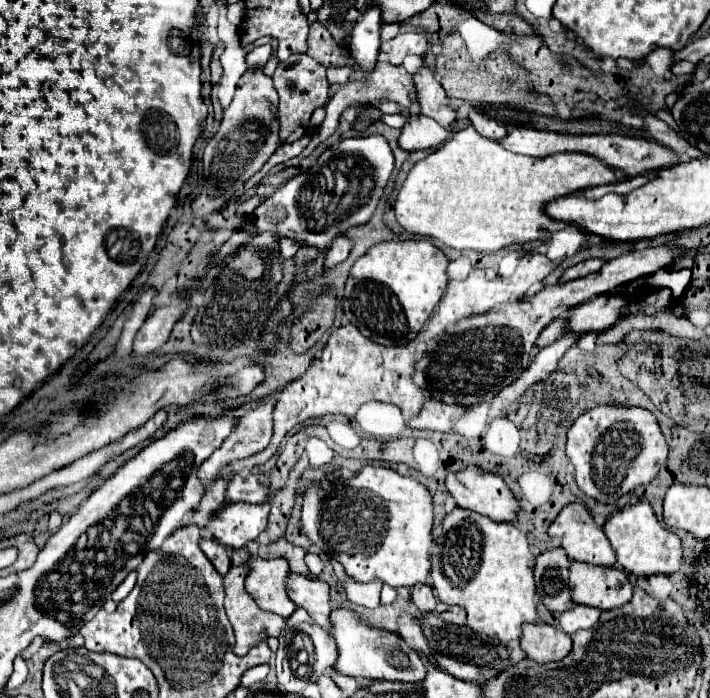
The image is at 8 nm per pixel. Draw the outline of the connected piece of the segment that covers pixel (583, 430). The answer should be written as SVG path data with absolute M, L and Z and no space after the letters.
M602 404L574 420L568 430L566 456L576 468L576 484L586 496L616 502L636 486L652 482L666 468L668 444L650 410Z

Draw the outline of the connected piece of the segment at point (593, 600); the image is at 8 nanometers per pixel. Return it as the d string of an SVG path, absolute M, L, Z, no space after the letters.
M570 560L570 590L576 604L612 610L624 606L632 598L632 584L624 570L608 566L590 566Z

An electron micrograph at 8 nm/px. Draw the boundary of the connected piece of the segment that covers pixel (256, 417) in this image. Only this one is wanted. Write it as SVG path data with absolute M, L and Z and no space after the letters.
M270 398L268 402L260 404L254 410L244 412L238 418L238 424L234 428L234 434L230 434L218 450L206 462L198 468L200 484L210 484L218 474L232 462L248 458L260 450L264 450L272 436L272 408L276 404L276 398Z

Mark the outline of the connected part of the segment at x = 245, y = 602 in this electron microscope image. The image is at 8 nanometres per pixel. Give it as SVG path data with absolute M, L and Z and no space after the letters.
M240 564L240 566L232 566L230 572L224 576L224 588L226 588L226 600L224 600L224 608L228 614L228 620L234 628L236 634L236 646L234 652L238 656L246 656L250 652L250 648L254 648L262 638L268 636L280 636L282 628L284 628L284 618L266 610L260 610L256 606L256 602L252 600L252 596L244 590L244 578L248 572L248 564Z

